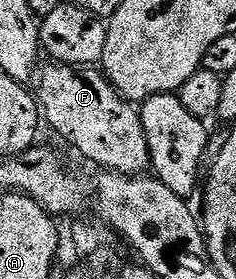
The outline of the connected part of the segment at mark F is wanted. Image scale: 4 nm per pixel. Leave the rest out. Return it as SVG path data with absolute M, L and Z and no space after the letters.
M53 63L45 72L42 70L39 75L39 83L41 79L41 95L39 91L39 110L43 116L44 122L49 123L49 127L61 139L66 139L79 154L85 159L90 159L93 163L98 163L98 168L106 171L117 171L121 175L144 175L150 170L149 150L147 149L147 137L143 133L143 121L141 120L141 112L129 100L123 98L114 87L109 83L109 78L105 76L104 71L96 66L92 67L69 67L66 63Z

